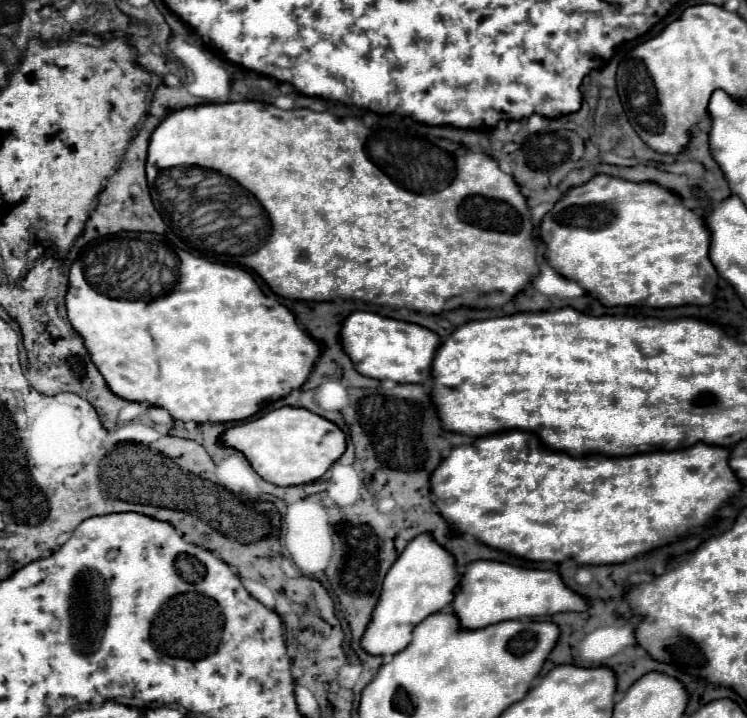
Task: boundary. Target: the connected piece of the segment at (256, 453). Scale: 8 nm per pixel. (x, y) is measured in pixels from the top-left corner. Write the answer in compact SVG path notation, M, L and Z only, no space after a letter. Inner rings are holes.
M281 407L225 429L221 445L241 451L265 481L287 487L319 479L343 455L345 435L331 421L307 409Z

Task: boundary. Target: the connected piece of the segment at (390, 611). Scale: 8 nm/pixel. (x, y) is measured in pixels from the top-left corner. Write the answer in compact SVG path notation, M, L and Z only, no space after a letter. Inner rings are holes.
M431 535L415 537L383 579L379 601L359 639L363 651L369 655L395 655L403 651L403 647L411 641L411 631L415 625L451 605L451 595L455 595L455 579L459 579L455 571L455 557L439 547Z

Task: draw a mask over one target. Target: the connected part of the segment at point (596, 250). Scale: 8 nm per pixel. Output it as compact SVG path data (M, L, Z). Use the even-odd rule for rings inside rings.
M595 175L589 183L583 183L579 187L569 189L557 203L555 207L541 219L539 223L539 237L545 243L545 259L547 263L565 279L571 279L579 283L587 295L595 297L601 305L605 307L619 307L619 305L649 305L649 307L679 307L679 305L709 305L713 301L715 289L719 275L709 261L709 231L703 223L703 217L697 215L691 209L685 209L677 197L671 195L671 191L655 185L655 183L631 183L623 181L611 175Z

